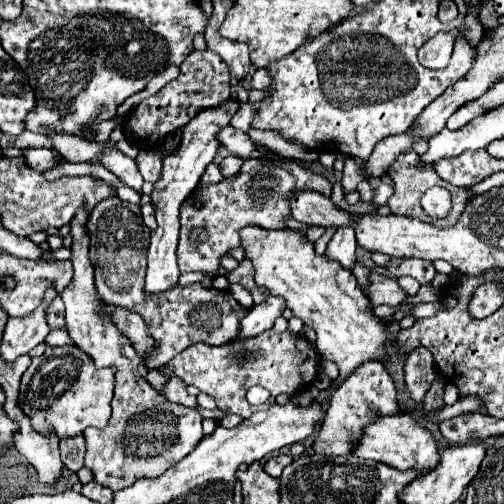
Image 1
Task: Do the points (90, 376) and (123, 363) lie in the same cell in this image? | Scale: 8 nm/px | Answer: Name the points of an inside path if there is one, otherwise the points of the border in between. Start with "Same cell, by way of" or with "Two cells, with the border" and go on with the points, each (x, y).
Two cells, with the border (76, 346), (85, 352), (87, 356), (91, 357), (97, 368), (115, 368), (115, 389), (111, 402), (112, 411)

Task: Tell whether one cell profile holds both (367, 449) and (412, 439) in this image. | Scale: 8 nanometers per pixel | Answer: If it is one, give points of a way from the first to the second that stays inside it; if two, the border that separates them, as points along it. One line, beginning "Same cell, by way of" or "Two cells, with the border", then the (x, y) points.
Same cell, by way of (394, 437), (411, 441)

